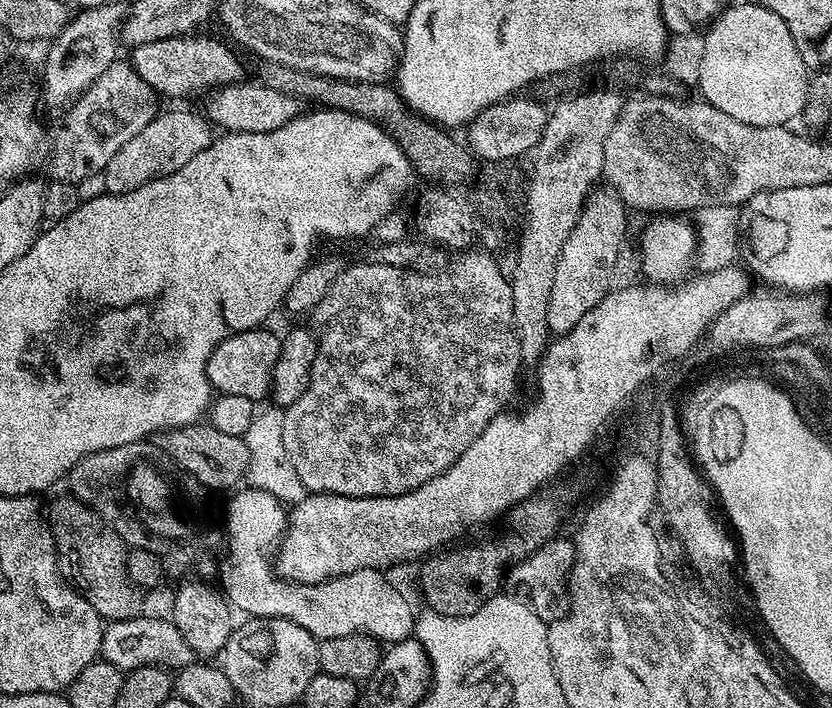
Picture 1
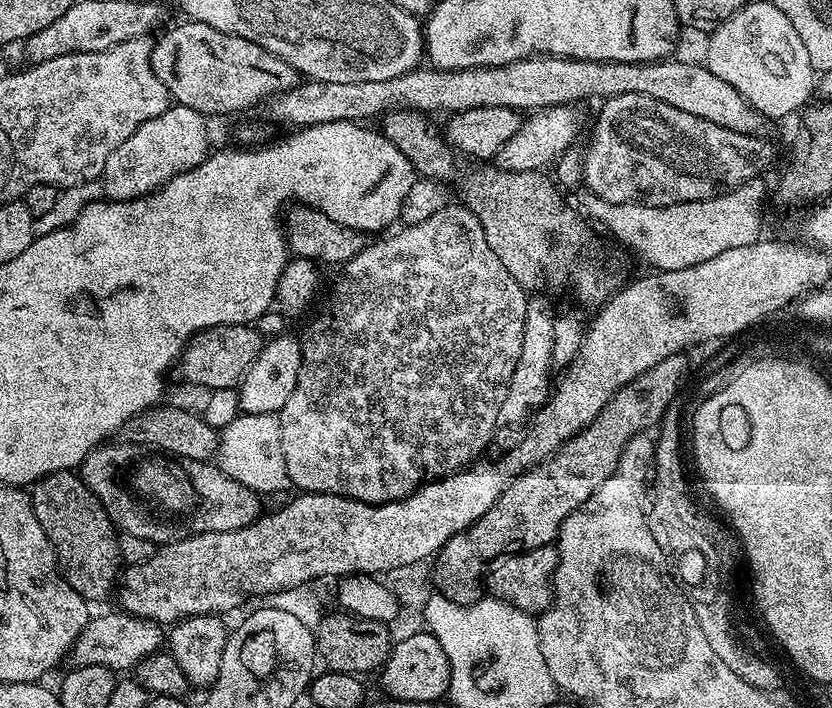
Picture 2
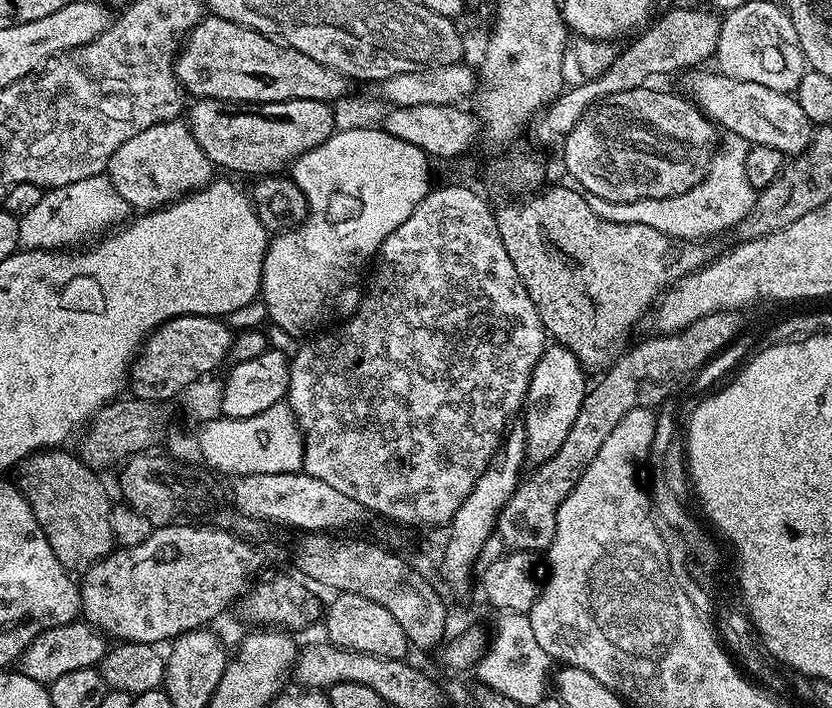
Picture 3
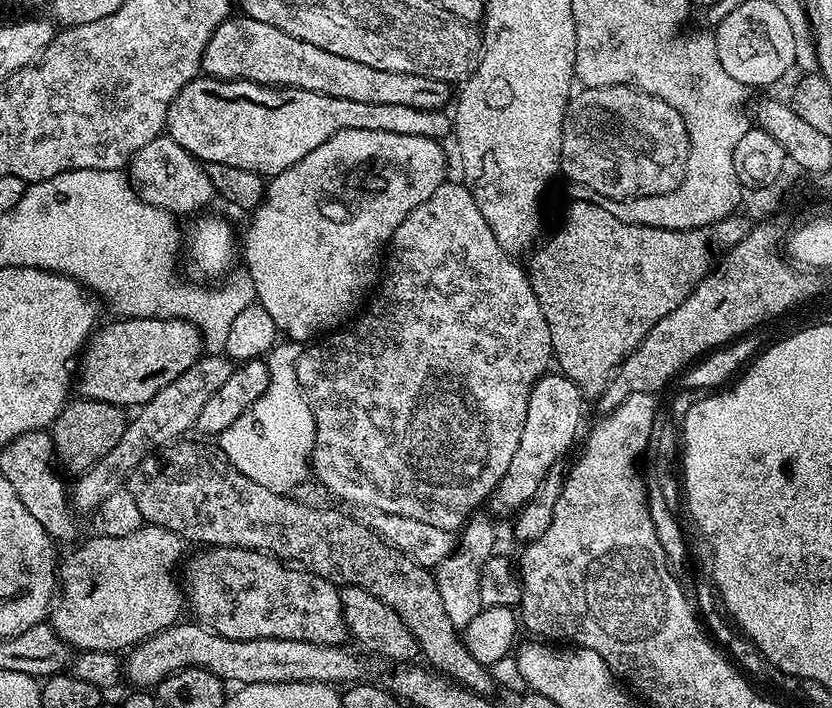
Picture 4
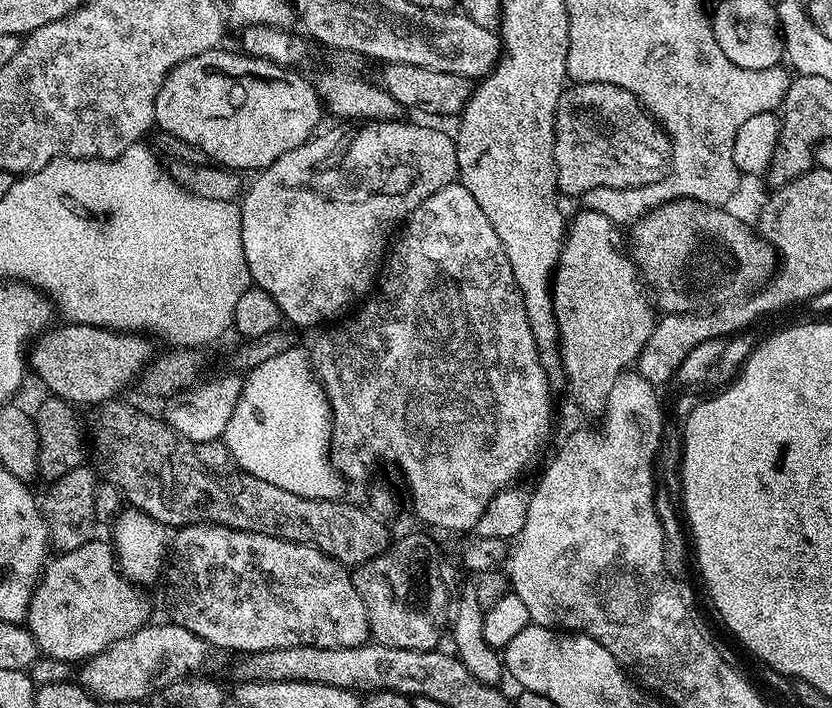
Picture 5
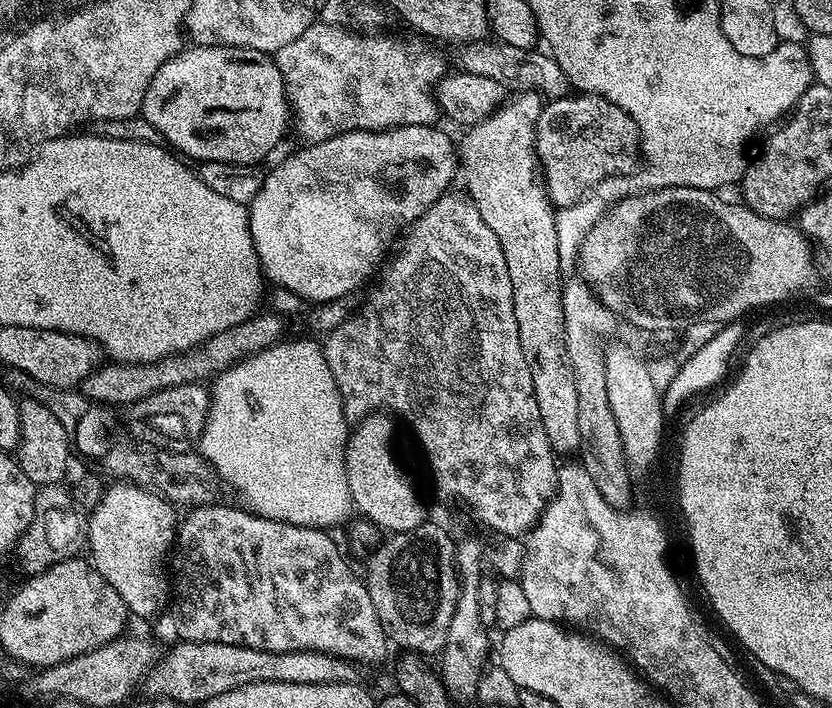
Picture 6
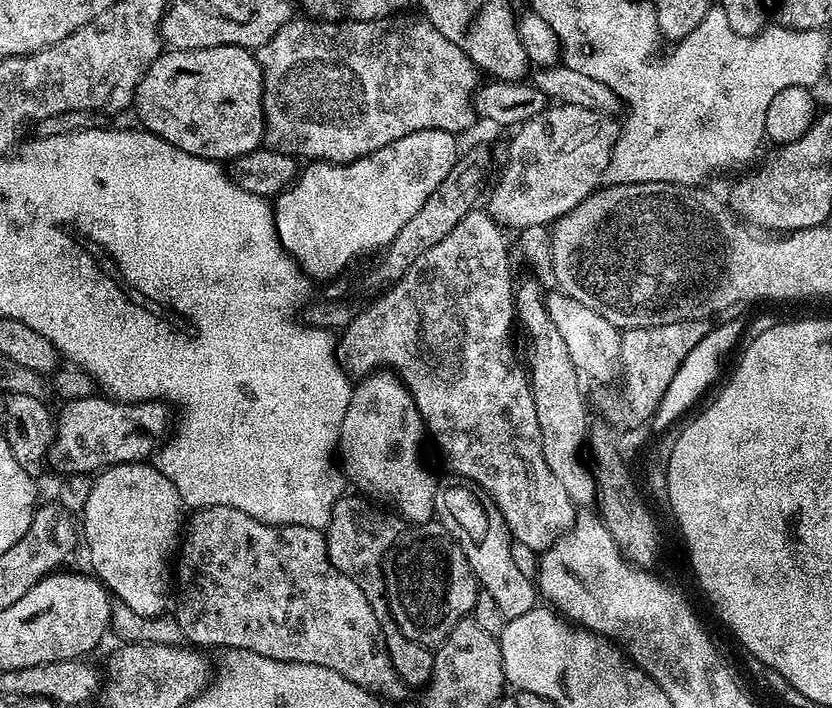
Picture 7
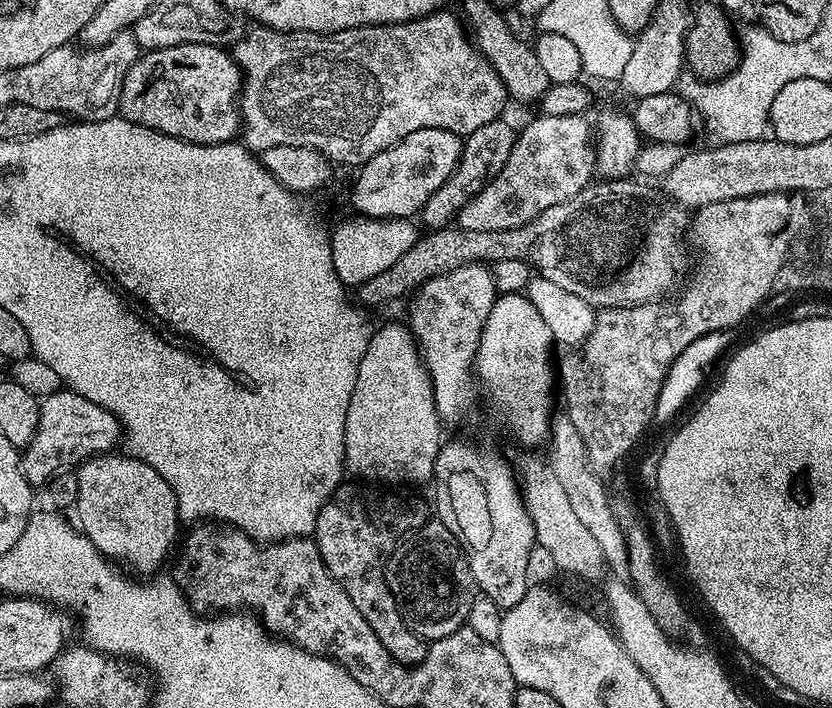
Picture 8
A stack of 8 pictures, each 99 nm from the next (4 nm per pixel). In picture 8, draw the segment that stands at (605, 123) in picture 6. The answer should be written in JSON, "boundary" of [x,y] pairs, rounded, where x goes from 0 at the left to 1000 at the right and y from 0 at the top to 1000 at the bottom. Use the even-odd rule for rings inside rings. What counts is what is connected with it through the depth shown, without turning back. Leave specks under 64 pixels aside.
{"boundary":[[[649,161],[645,165],[645,169],[637,171],[630,182],[624,182],[618,212],[613,212],[613,223],[608,223],[600,246],[570,281],[560,285],[550,306],[552,321],[571,328],[618,325],[647,308],[651,297],[661,297],[661,291],[671,291],[671,285],[680,285],[707,264],[714,249],[714,220],[709,213],[714,203],[713,177],[707,177],[702,164],[661,165]]]}

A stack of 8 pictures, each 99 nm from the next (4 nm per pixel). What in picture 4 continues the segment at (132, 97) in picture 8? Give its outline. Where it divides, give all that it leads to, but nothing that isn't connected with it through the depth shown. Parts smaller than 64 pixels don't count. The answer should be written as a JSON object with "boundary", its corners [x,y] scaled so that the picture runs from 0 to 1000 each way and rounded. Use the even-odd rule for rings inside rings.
{"boundary":[[[249,105],[237,106],[209,138],[202,157],[201,191],[209,202],[219,206],[237,226],[250,230],[266,230],[284,234],[287,239],[311,244],[317,251],[326,251],[353,234],[375,212],[387,206],[394,196],[409,185],[454,184],[469,189],[493,189],[518,198],[532,199],[534,191],[542,188],[546,169],[537,157],[522,154],[499,154],[498,150],[451,148],[448,145],[425,144],[417,138],[397,137],[394,133],[377,131],[346,123],[327,123],[322,119],[308,119],[298,113],[260,112]]]}

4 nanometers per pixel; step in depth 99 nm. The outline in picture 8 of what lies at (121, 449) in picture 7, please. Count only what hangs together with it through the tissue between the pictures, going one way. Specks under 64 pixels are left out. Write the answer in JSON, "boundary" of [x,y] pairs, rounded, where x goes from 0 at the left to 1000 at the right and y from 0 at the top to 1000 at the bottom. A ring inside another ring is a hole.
{"boundary":[[[73,551],[48,565],[46,607],[41,607],[41,619],[28,634],[24,662],[34,684],[53,686],[72,667],[95,661],[109,644],[133,640],[145,621],[147,606],[137,585],[108,568],[108,562],[99,562],[99,556]]]}

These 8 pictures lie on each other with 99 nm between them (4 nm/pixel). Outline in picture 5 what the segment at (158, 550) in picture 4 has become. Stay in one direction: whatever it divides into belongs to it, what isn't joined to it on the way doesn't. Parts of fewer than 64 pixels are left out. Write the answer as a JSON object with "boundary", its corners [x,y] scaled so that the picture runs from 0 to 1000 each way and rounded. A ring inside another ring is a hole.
{"boundary":[[[112,760],[94,771],[94,777],[72,780],[69,791],[63,788],[56,792],[31,871],[34,893],[54,928],[100,935],[107,927],[127,918],[127,912],[142,907],[142,901],[151,901],[179,880],[178,847],[168,838],[172,835],[144,806],[144,799],[139,795],[139,775],[129,761],[120,761]]]}

